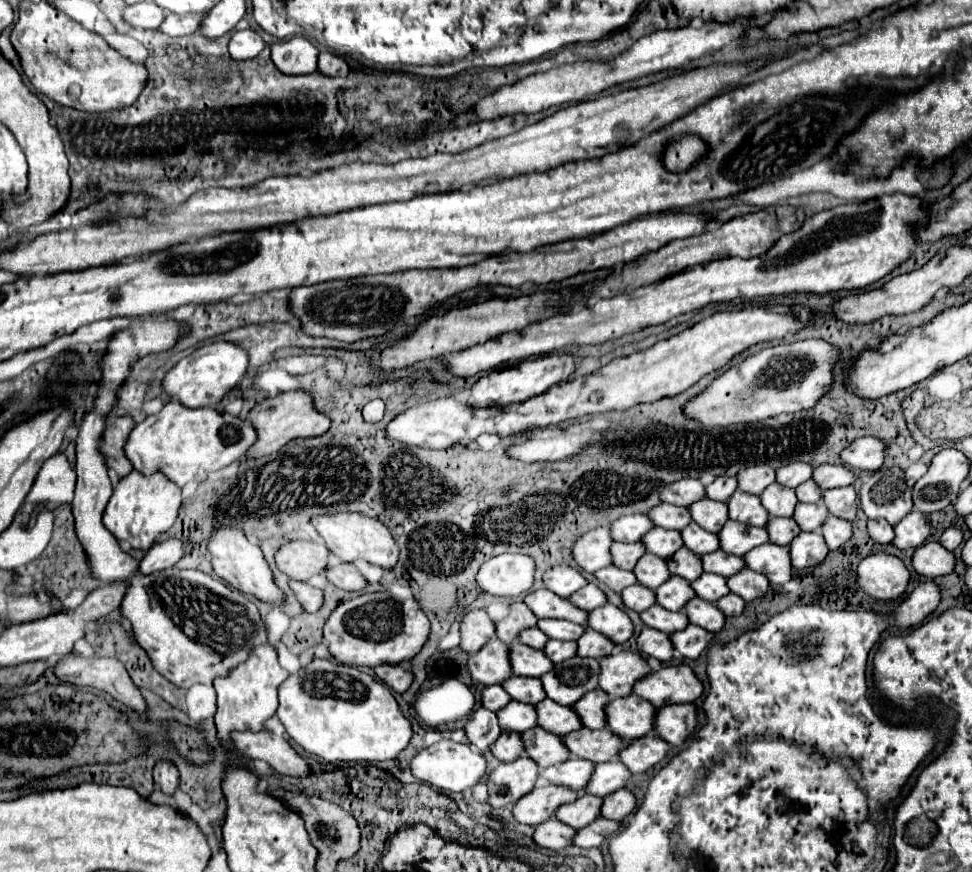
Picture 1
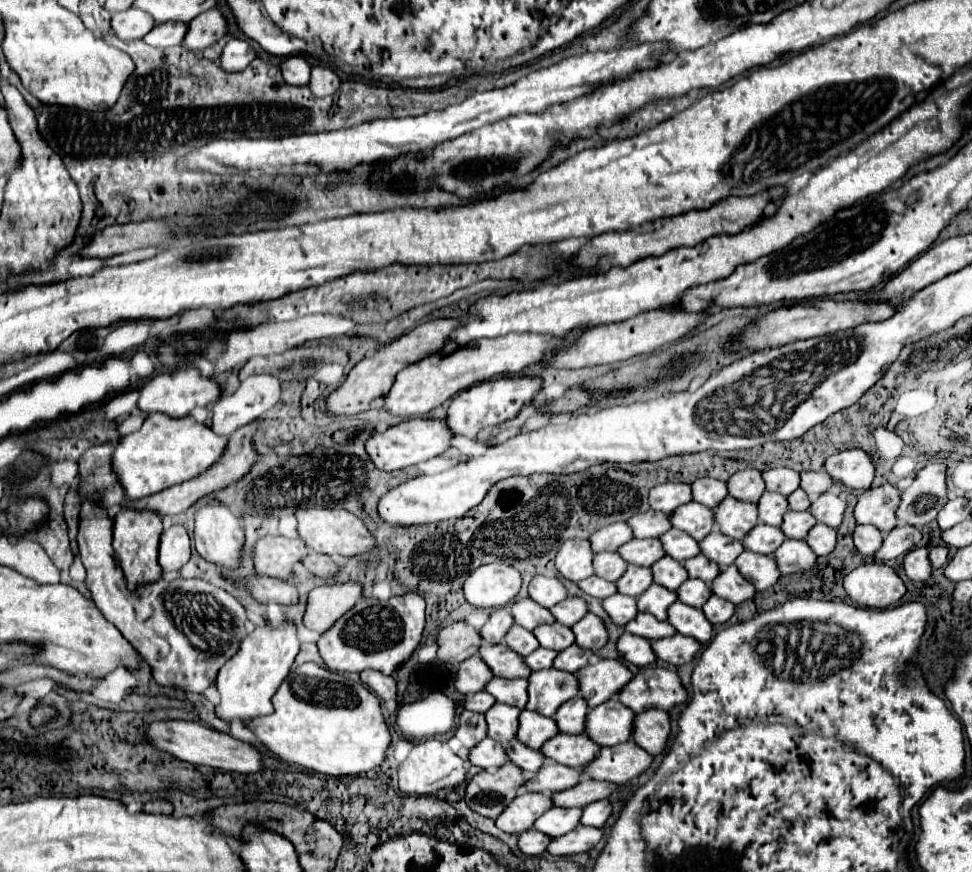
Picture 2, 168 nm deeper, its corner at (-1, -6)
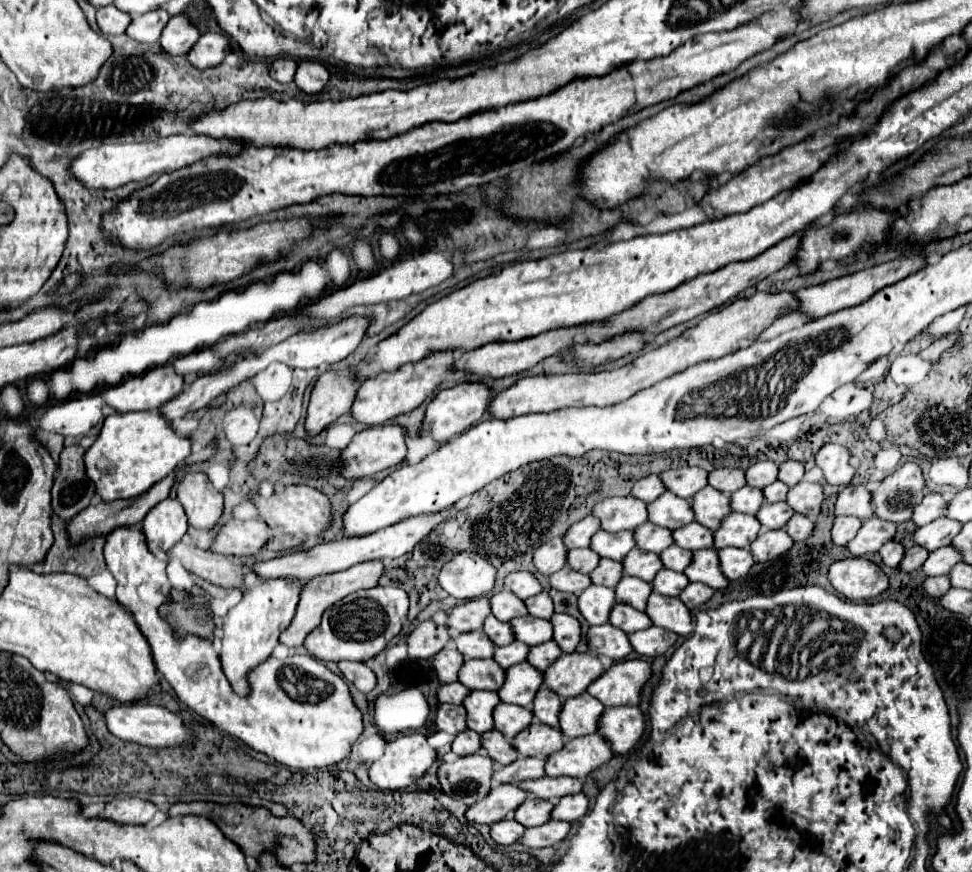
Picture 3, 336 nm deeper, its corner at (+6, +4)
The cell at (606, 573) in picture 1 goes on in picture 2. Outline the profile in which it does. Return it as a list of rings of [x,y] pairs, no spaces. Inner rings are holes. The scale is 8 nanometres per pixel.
[[[600,576],[586,578],[586,580],[578,582],[578,586],[580,586],[586,594],[596,596],[596,598],[600,598],[600,600],[604,600],[604,598],[608,598],[608,596],[612,596],[612,594],[618,592],[614,582],[608,582],[608,580],[604,580],[604,578],[600,578]]]

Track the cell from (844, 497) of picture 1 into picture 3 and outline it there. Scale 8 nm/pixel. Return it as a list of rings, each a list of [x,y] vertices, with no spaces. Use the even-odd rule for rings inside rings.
[[[801,480],[801,482],[797,482],[795,486],[789,488],[785,502],[795,512],[799,512],[799,514],[809,516],[811,520],[815,520],[819,516],[819,512],[821,512],[823,498],[825,498],[823,496],[823,488],[819,484],[811,484],[811,482]]]

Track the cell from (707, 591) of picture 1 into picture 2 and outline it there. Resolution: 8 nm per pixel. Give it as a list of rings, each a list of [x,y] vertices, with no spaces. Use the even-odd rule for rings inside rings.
[[[692,578],[692,580],[686,580],[676,590],[676,594],[678,594],[680,602],[684,602],[688,606],[694,606],[694,608],[700,608],[712,596],[712,590],[710,590],[710,586],[706,582],[700,582],[700,580]]]

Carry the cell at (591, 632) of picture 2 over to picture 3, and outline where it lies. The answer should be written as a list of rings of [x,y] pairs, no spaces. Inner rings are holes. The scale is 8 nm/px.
[[[555,614],[551,620],[551,626],[553,626],[553,640],[557,642],[557,646],[569,654],[575,650],[579,638],[581,638],[581,628],[579,628],[579,622],[569,616],[569,614]]]

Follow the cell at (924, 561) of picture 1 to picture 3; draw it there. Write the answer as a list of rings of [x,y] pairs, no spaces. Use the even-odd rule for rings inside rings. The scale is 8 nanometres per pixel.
[[[887,542],[879,548],[879,554],[881,554],[881,562],[885,566],[891,566],[891,568],[897,568],[901,558],[903,558],[903,546],[899,542]]]

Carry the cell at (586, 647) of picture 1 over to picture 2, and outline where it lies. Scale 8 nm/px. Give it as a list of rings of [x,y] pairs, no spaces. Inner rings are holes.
[[[570,646],[558,654],[558,658],[554,660],[554,668],[566,670],[566,672],[576,672],[576,670],[588,666],[592,656],[594,656],[592,650],[580,650],[580,646]]]

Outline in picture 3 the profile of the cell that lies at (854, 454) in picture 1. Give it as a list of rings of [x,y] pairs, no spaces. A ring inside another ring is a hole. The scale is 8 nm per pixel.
[[[825,444],[817,454],[815,462],[823,470],[823,478],[831,486],[847,486],[855,474],[855,468],[849,464],[849,450],[839,444]]]

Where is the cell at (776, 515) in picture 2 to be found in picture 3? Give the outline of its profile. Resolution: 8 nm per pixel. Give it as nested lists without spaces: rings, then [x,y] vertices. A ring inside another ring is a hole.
[[[739,488],[737,492],[729,494],[729,506],[733,512],[741,512],[747,510],[745,514],[755,514],[763,504],[763,492],[759,488]]]

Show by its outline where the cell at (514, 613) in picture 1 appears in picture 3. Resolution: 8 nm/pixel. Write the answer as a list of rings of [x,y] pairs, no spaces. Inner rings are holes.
[[[475,598],[463,604],[457,604],[449,610],[445,626],[451,628],[453,632],[471,632],[479,630],[483,620],[491,614],[489,610],[489,600],[487,598]]]

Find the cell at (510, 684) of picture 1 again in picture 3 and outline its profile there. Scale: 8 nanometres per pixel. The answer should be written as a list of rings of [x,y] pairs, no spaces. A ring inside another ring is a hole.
[[[465,660],[459,668],[459,682],[469,690],[497,692],[505,680],[505,670],[495,660]]]

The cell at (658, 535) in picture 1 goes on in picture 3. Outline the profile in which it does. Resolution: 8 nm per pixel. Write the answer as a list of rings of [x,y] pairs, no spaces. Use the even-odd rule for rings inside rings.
[[[599,530],[593,534],[593,540],[589,544],[589,548],[593,552],[597,552],[601,558],[611,558],[621,562],[623,556],[635,548],[635,540],[633,540],[633,532],[605,532]]]

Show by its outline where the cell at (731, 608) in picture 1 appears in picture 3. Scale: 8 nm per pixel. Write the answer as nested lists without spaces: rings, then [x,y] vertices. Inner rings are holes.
[[[689,582],[689,584],[681,590],[681,594],[679,594],[681,602],[683,602],[689,610],[699,608],[699,606],[701,606],[705,600],[709,600],[711,596],[713,596],[713,588],[705,586],[705,584],[699,584],[699,582]]]

